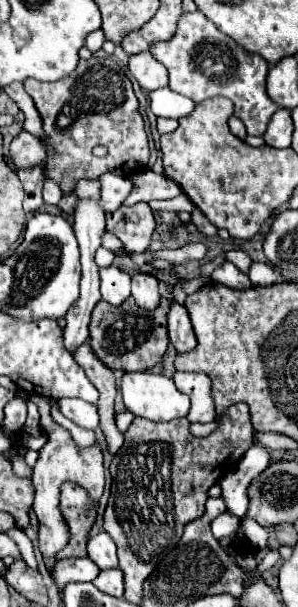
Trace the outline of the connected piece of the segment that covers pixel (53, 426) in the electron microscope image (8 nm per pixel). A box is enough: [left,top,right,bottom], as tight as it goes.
[29,395,105,569]

